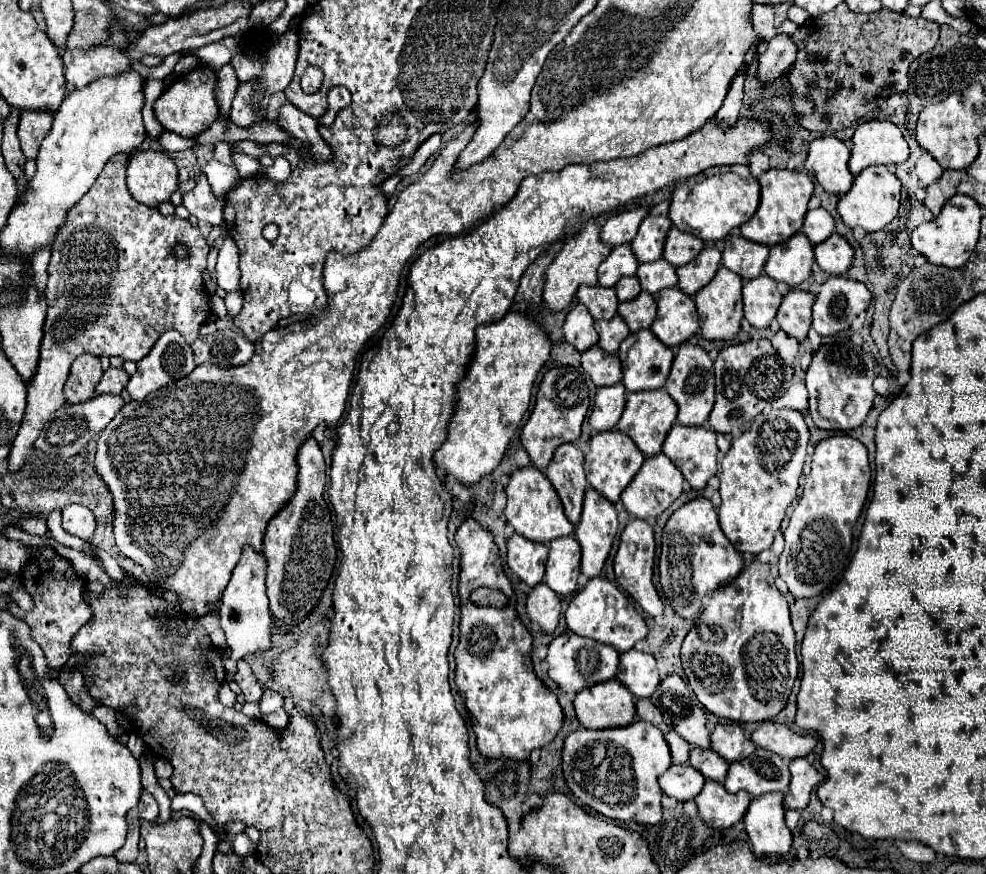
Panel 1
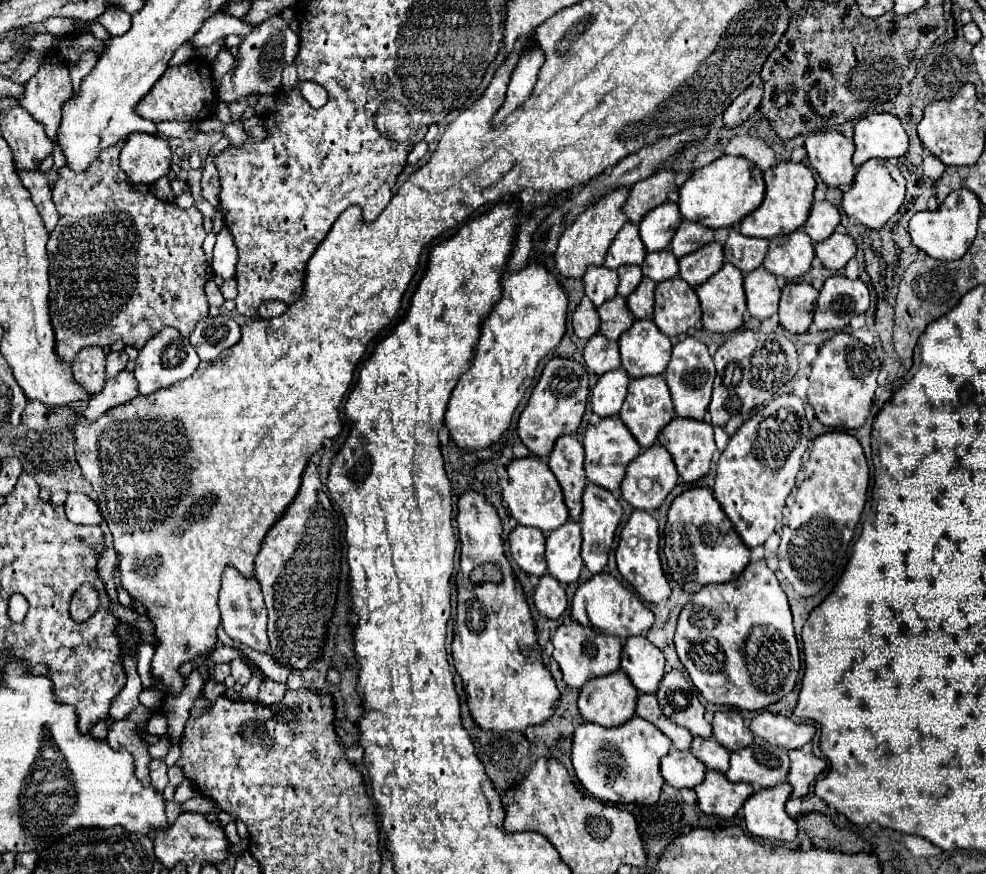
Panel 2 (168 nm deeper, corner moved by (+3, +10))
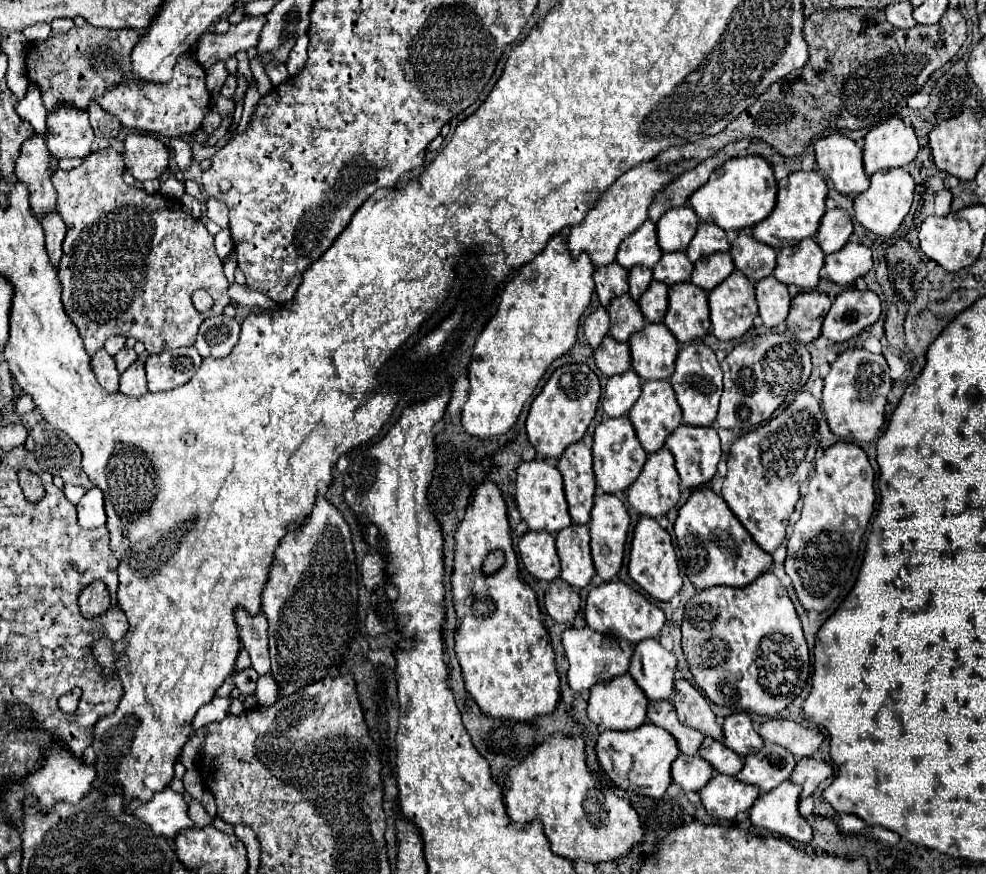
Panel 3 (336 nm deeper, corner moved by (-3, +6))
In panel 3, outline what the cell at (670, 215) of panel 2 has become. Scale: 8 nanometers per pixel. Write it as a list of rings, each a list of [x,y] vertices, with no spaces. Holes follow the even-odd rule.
[[[675,207],[657,221],[659,245],[663,251],[685,251],[697,231],[697,215],[691,207]]]

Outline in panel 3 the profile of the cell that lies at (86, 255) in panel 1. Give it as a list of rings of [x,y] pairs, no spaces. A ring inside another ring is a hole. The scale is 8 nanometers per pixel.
[[[103,149],[89,153],[85,163],[71,171],[55,171],[51,181],[57,191],[57,213],[67,225],[67,235],[63,241],[63,259],[59,265],[59,281],[63,285],[63,305],[67,315],[77,325],[87,355],[99,351],[107,337],[123,335],[135,337],[145,343],[145,349],[153,353],[163,353],[167,349],[191,347],[199,325],[207,317],[221,315],[231,303],[227,295],[227,279],[223,275],[223,261],[215,253],[213,237],[205,225],[187,215],[181,209],[179,199],[165,199],[159,193],[149,195],[143,189],[131,187],[123,181],[123,157],[115,149]],[[195,289],[207,289],[215,305],[199,313],[193,307],[191,293]]]

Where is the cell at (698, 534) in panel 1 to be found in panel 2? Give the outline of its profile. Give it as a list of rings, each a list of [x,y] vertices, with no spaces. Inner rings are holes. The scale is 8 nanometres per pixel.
[[[691,487],[675,497],[667,513],[663,535],[667,571],[685,593],[697,593],[707,583],[733,581],[749,563],[749,547],[743,545],[709,487]]]

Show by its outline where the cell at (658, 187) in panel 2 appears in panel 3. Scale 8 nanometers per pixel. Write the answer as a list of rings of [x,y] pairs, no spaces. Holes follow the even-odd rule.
[[[741,139],[737,143],[729,143],[725,149],[721,149],[717,155],[713,155],[711,159],[703,161],[701,165],[697,165],[695,169],[679,175],[659,197],[657,201],[649,207],[649,219],[651,221],[659,221],[661,215],[673,207],[683,207],[689,205],[689,197],[709,181],[709,175],[721,167],[727,159],[737,157],[741,151],[745,151],[749,147],[749,139]]]

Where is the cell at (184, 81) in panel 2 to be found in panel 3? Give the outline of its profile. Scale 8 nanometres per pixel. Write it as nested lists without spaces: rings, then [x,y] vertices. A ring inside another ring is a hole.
[[[85,23],[83,27],[73,27],[67,33],[51,33],[45,41],[37,41],[31,45],[27,57],[25,57],[25,71],[27,79],[35,83],[41,91],[41,99],[47,111],[53,111],[57,105],[73,105],[77,109],[87,111],[91,101],[97,101],[101,109],[107,113],[119,117],[123,127],[139,129],[139,131],[151,131],[165,137],[181,137],[187,133],[195,133],[201,127],[201,121],[207,113],[207,99],[211,97],[205,87],[205,71],[201,65],[191,57],[189,49],[181,55],[181,61],[173,67],[173,79],[169,83],[153,83],[153,81],[137,81],[137,77],[129,77],[133,73],[129,65],[129,51],[133,51],[133,45],[137,45],[137,37],[141,37],[139,31],[133,29],[93,29],[93,25]]]

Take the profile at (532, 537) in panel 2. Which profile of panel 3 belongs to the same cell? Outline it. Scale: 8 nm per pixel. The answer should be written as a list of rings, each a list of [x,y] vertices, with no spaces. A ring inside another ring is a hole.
[[[527,531],[519,539],[519,555],[525,569],[543,581],[559,577],[559,557],[555,551],[555,539],[547,531]]]

